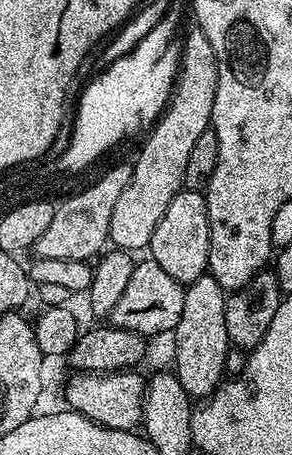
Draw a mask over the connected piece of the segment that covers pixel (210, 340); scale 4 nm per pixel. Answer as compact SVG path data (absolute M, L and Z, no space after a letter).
M204 273L193 282L186 284L183 296L185 305L181 305L181 317L177 321L175 338L175 364L173 370L181 381L185 393L192 400L202 401L224 382L226 353L229 348L225 329L225 292L221 285L209 273Z

